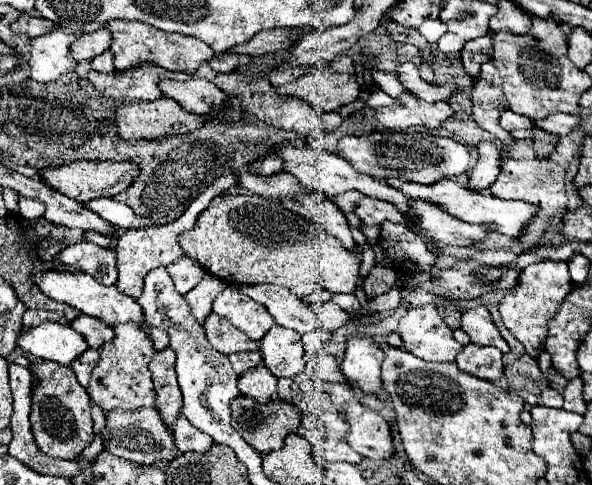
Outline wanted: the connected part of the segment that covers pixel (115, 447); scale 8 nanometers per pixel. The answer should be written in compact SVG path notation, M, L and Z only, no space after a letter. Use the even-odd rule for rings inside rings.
M111 409L111 413L105 417L105 427L101 435L103 435L103 447L109 453L123 457L131 463L167 465L173 457L179 455L179 451L175 449L173 433L167 433L167 427L163 425L155 409L135 409L135 411Z

